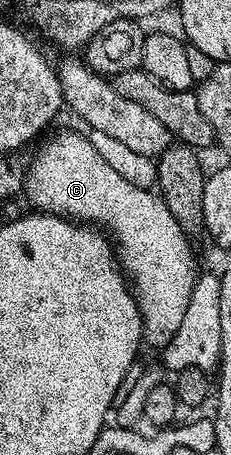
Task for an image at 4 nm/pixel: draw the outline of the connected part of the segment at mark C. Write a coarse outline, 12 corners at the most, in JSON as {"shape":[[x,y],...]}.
{"shape":[[56,135],[26,176],[37,212],[111,232],[145,336],[178,333],[189,236],[91,138]]}

